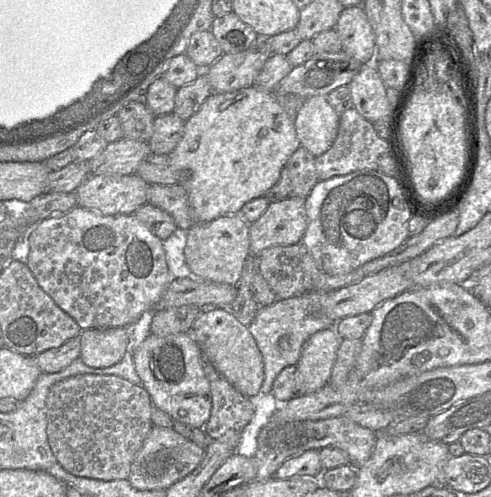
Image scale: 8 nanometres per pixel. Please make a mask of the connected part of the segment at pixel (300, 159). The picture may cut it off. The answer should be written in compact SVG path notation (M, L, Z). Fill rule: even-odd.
M300 146L288 160L287 167L292 184L290 196L306 198L319 181L315 158Z

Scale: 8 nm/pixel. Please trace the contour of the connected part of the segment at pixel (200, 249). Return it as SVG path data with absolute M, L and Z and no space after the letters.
M222 216L210 222L196 223L187 230L184 256L196 279L236 286L249 254L249 226L237 216Z

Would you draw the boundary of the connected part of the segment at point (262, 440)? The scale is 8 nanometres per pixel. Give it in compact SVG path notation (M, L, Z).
M345 415L322 420L303 420L278 422L271 419L260 431L257 437L257 474L254 481L266 481L274 477L277 469L286 460L297 457L307 450L320 450L325 447L335 447L345 451L349 464L358 470L371 457L376 444L376 433L362 427Z

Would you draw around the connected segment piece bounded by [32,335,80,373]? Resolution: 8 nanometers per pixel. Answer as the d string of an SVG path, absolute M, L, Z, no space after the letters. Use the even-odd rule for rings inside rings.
M80 335L35 356L34 361L43 373L56 373L70 365L80 356Z

